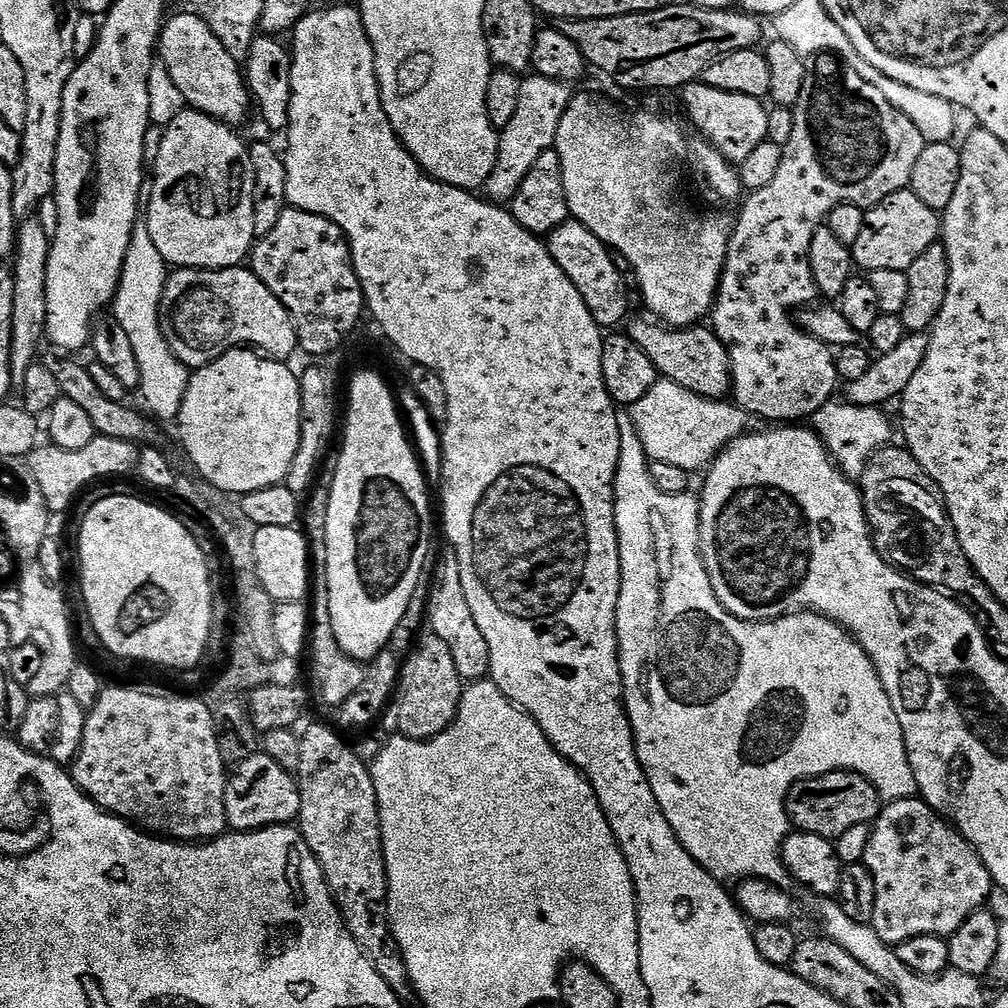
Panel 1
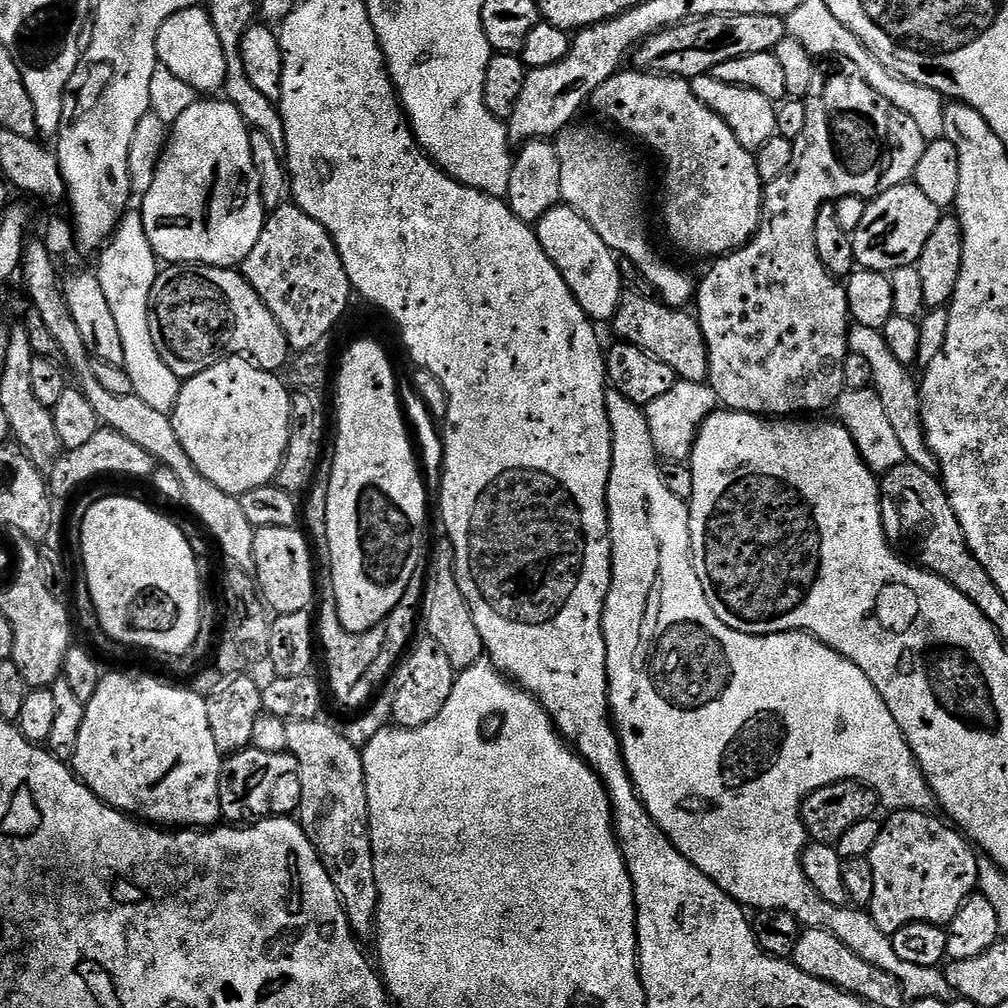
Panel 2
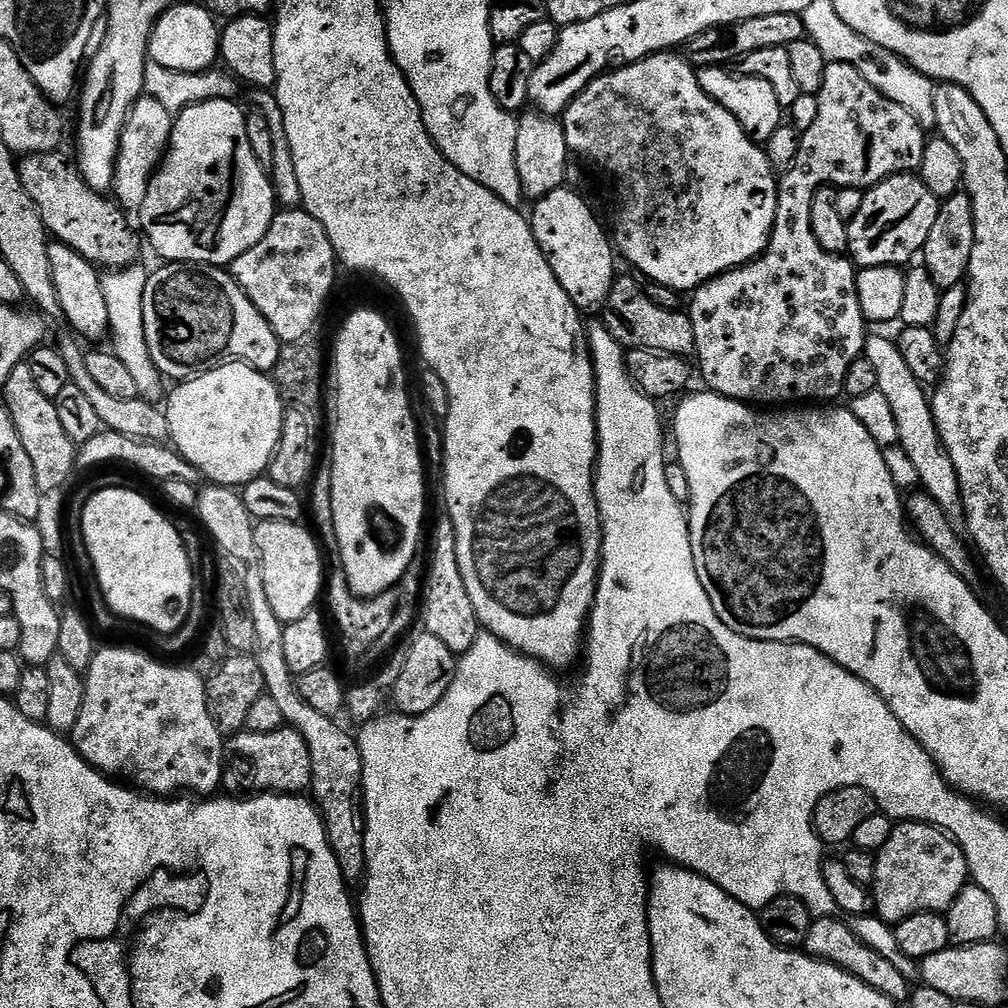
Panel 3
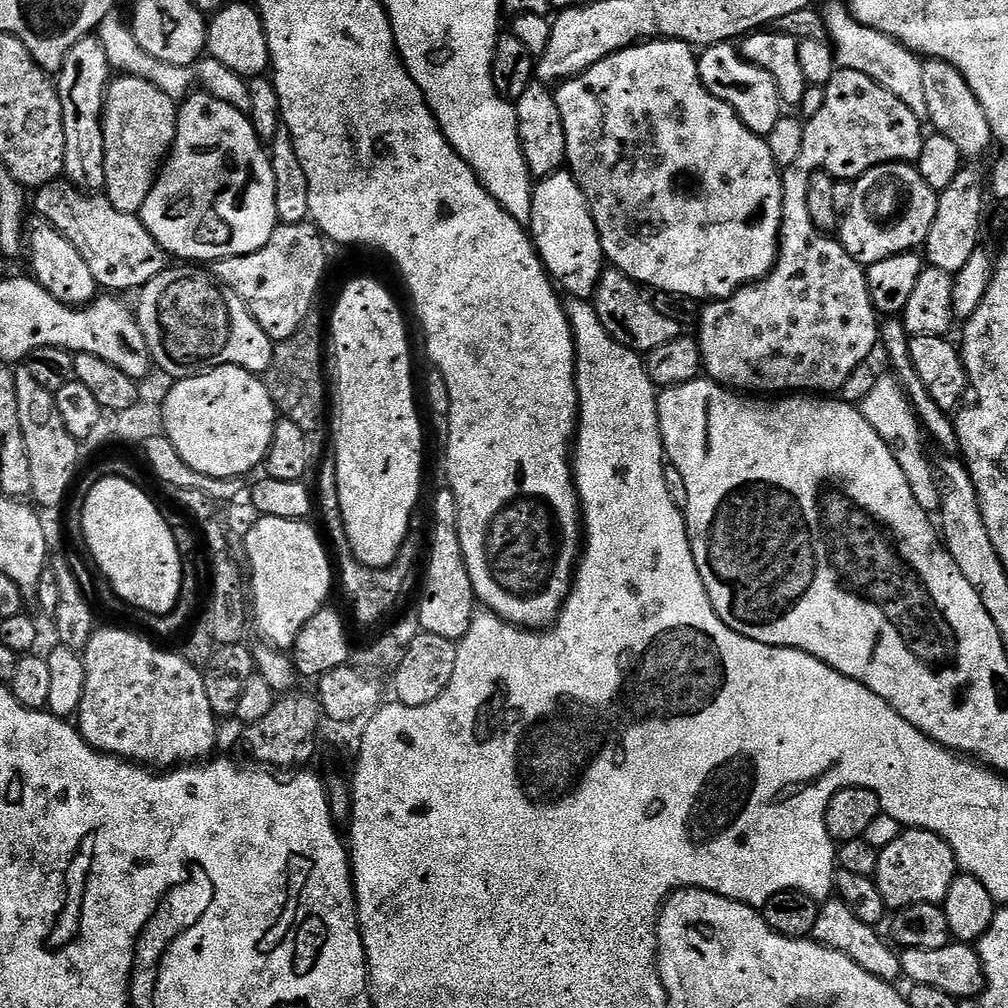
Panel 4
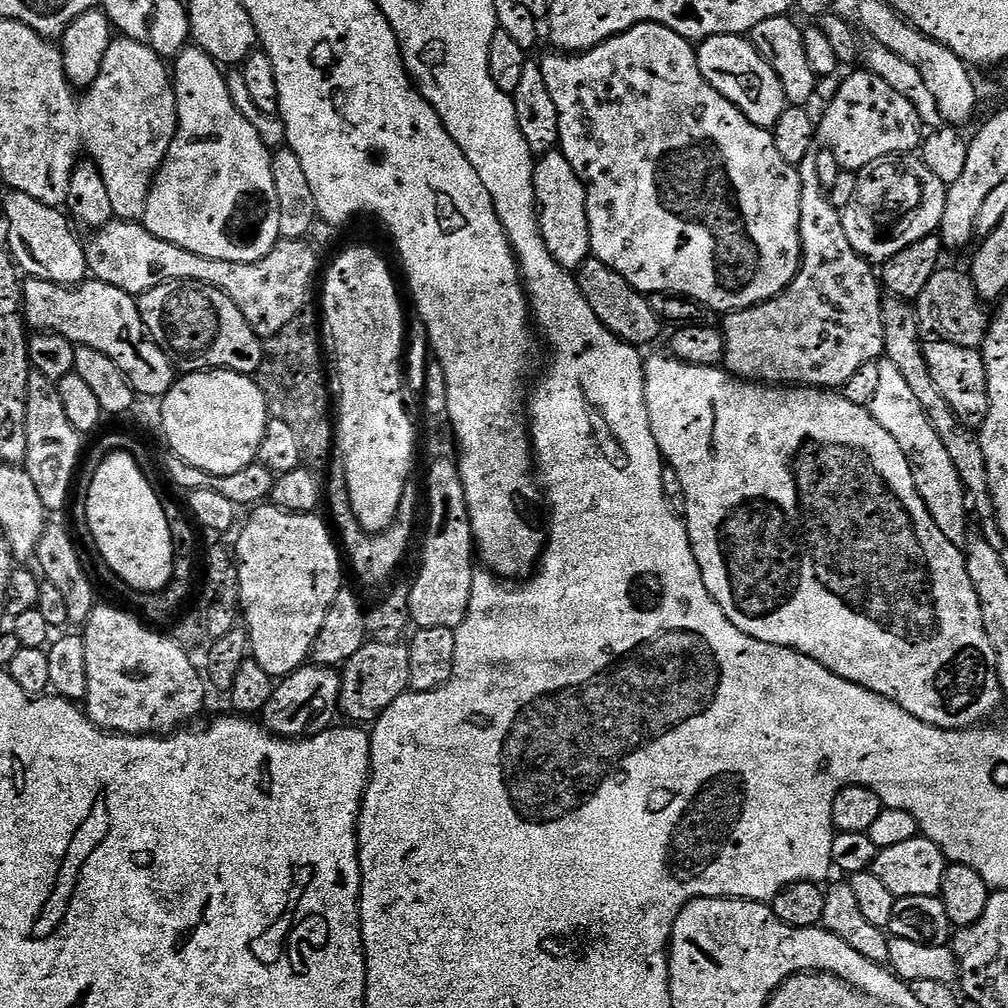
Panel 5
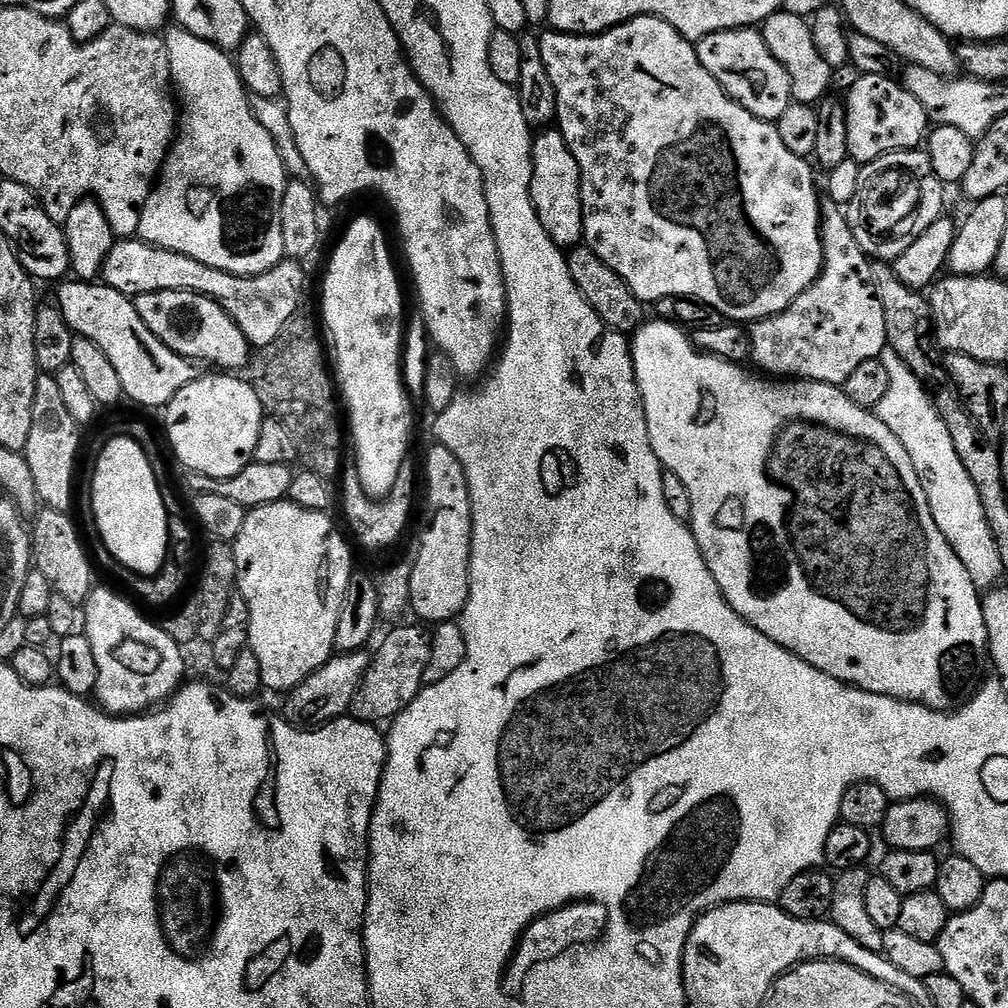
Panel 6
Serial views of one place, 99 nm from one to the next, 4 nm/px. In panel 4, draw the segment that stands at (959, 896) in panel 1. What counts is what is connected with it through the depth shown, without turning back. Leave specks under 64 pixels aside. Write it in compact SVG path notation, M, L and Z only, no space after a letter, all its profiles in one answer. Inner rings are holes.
M910 828L901 831L890 846L880 849L878 858L878 870L875 874L878 890L882 890L882 898L890 910L899 910L915 904L939 904L943 905L946 894L950 894L950 886L955 882L958 875L954 850L938 834L921 828Z

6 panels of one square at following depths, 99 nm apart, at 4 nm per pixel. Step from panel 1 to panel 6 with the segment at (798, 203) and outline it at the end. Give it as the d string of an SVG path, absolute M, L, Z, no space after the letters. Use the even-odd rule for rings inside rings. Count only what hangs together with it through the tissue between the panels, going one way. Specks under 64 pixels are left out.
M861 74L854 90L846 94L846 142L848 154L861 166L882 158L891 152L916 150L925 143L930 121L922 102L904 88L903 83L892 81L891 75L865 76ZM825 199L822 204L820 241L824 247L824 265L819 278L790 307L782 310L782 314L757 320L751 325L750 360L761 368L761 373L772 378L813 380L843 386L856 367L862 366L862 362L879 360L888 348L886 314L878 298L876 279L872 273L873 261L864 253L862 246L858 246L858 238L854 238L854 230L850 230L845 209L830 199Z

